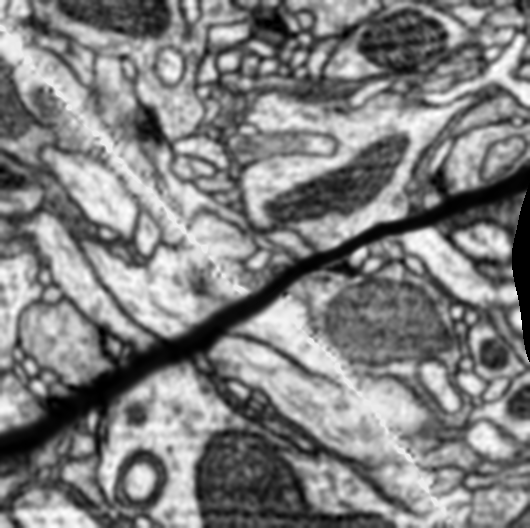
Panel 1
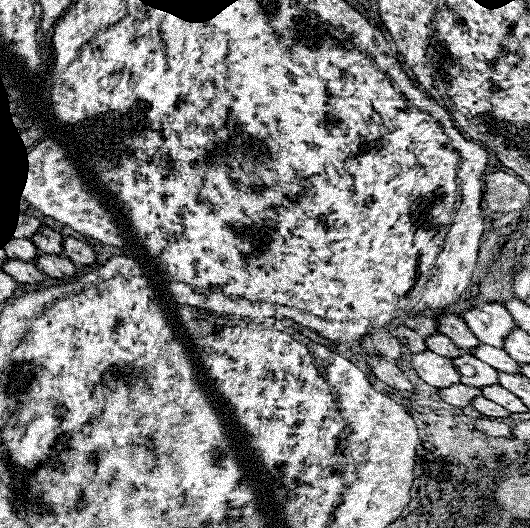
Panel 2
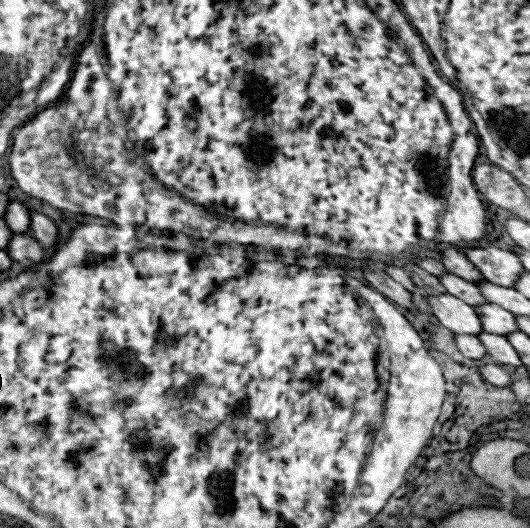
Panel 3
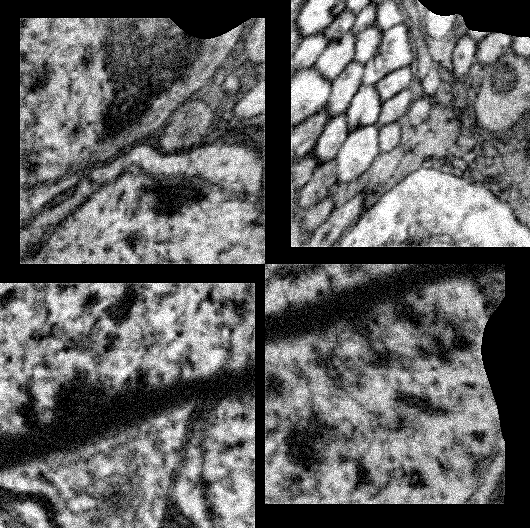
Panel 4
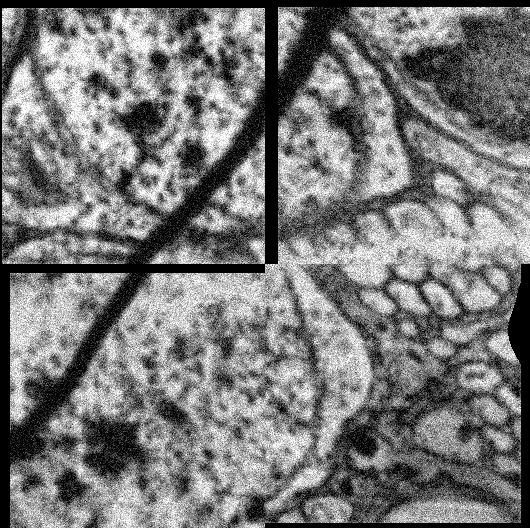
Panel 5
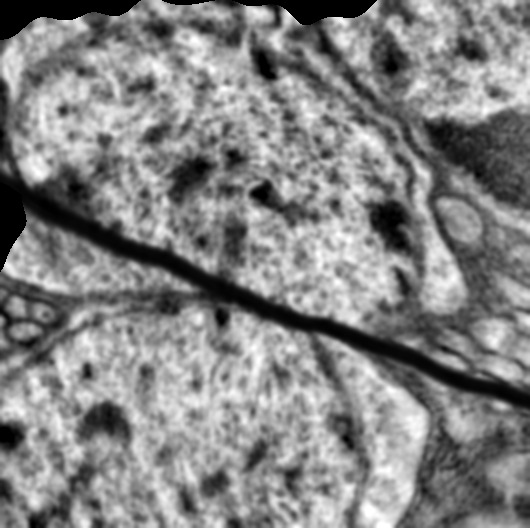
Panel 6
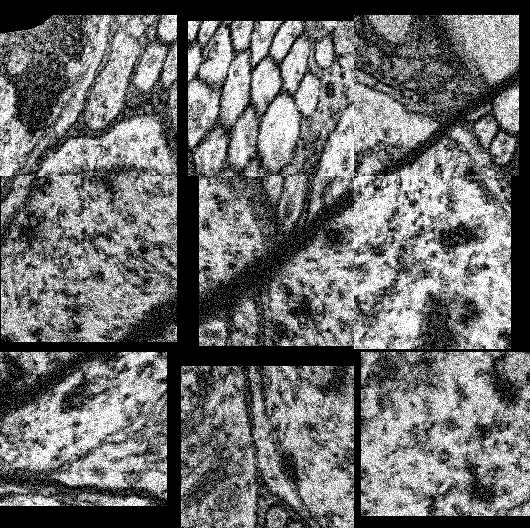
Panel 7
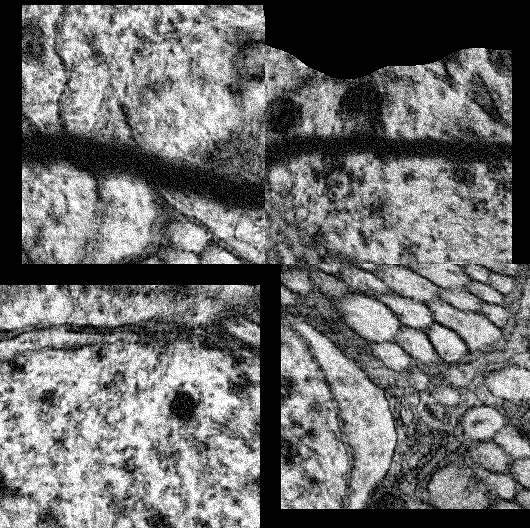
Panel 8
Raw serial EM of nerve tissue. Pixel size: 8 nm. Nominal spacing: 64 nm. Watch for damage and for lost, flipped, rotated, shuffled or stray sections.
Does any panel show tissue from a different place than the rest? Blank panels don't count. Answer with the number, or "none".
1

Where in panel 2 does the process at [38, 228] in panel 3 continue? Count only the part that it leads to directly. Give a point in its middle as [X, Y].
[78, 252]

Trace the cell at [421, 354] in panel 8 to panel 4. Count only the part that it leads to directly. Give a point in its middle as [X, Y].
[391, 111]

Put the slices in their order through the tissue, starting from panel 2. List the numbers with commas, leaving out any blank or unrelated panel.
2, 6, 4, 3, 7, 5, 8

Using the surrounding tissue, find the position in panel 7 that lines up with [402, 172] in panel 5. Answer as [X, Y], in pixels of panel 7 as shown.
[139, 132]

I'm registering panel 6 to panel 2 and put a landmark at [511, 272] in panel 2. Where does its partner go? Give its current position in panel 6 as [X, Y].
[512, 294]

